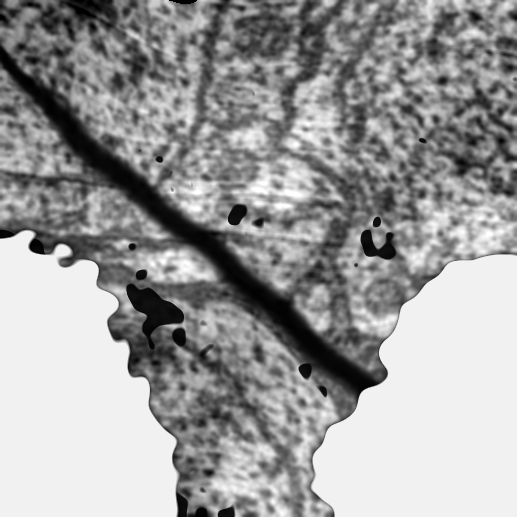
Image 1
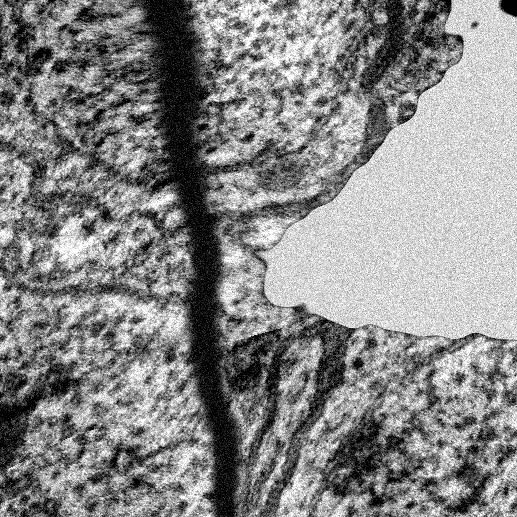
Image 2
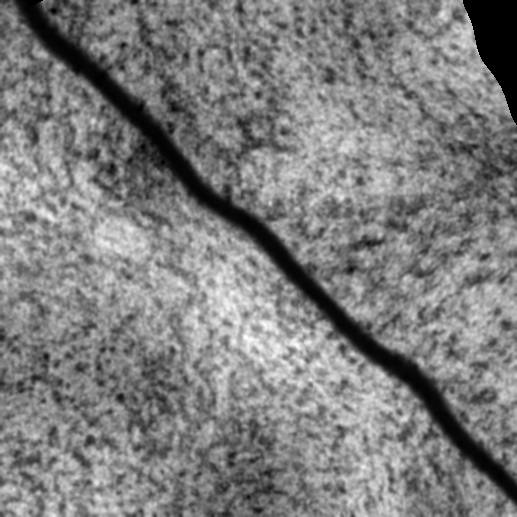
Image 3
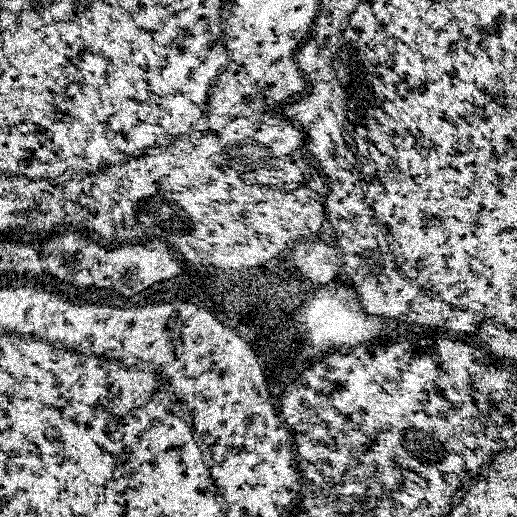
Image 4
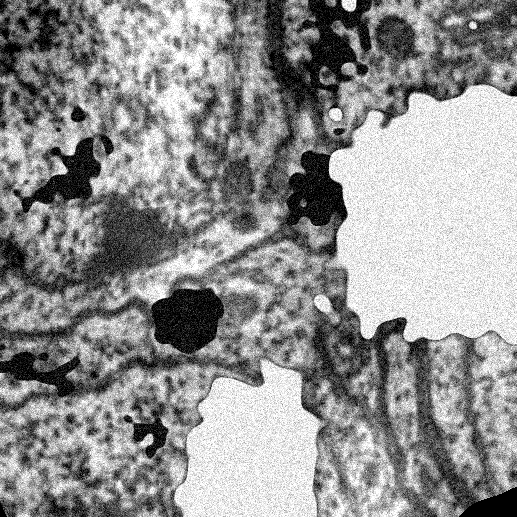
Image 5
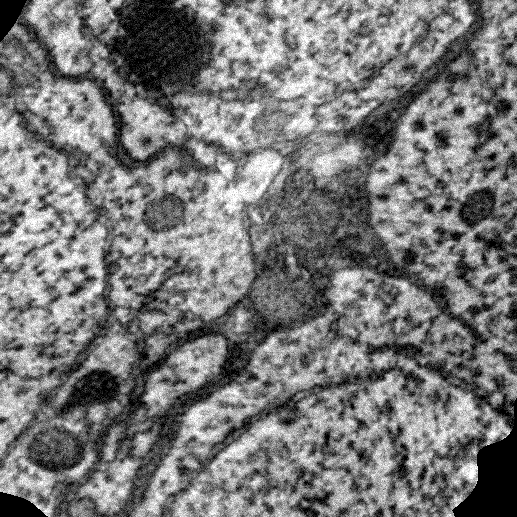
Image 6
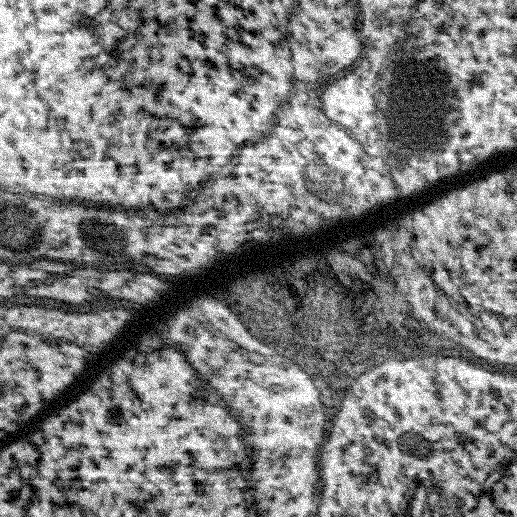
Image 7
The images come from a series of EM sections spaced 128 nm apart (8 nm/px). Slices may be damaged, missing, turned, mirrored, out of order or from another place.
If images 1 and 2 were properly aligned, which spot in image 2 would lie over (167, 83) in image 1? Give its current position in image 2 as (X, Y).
(83, 337)

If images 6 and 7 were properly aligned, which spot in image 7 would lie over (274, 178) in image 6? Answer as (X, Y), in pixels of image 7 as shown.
(346, 251)

